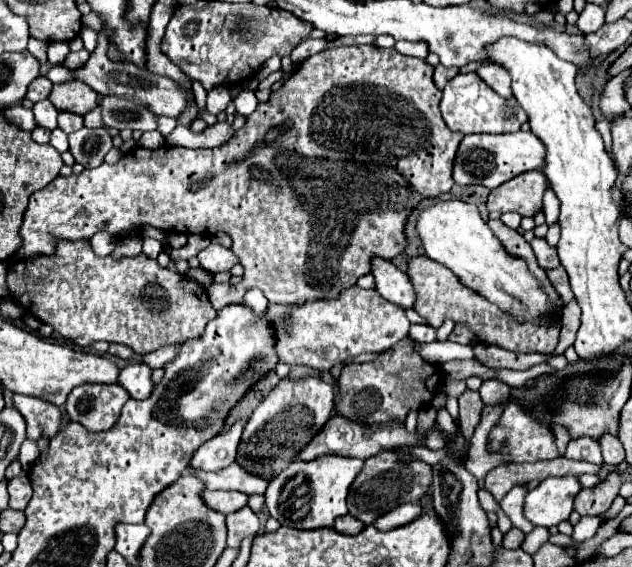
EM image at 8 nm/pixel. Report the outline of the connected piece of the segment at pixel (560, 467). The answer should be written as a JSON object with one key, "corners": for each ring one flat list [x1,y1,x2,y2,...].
{"corners":[[566,457,550,459,550,461,538,461,538,463,506,463,498,465,486,475,486,491,492,493,496,501,500,501,514,485,534,481,534,479,546,479,556,475,582,475,592,473,596,475,600,471,600,465,592,465,586,461,570,461]]}

